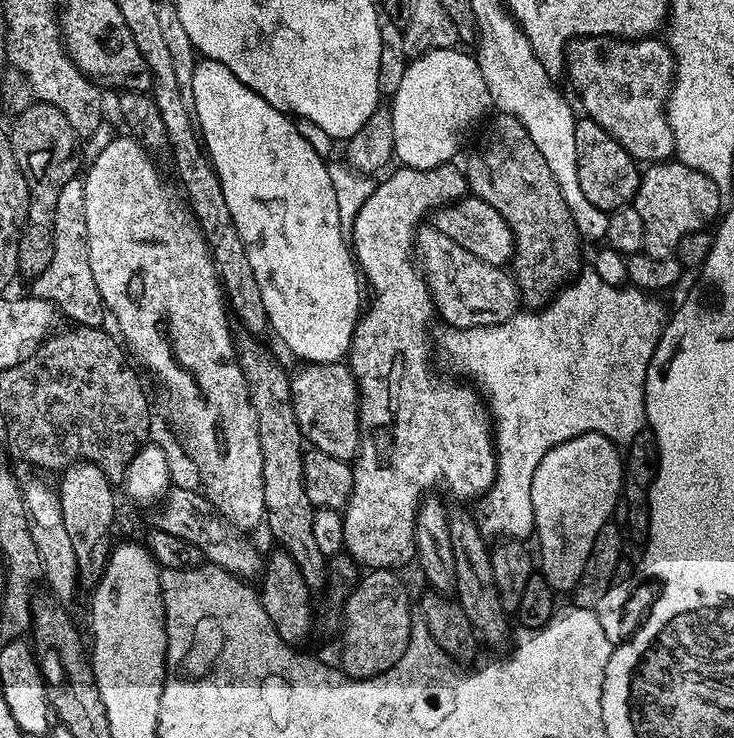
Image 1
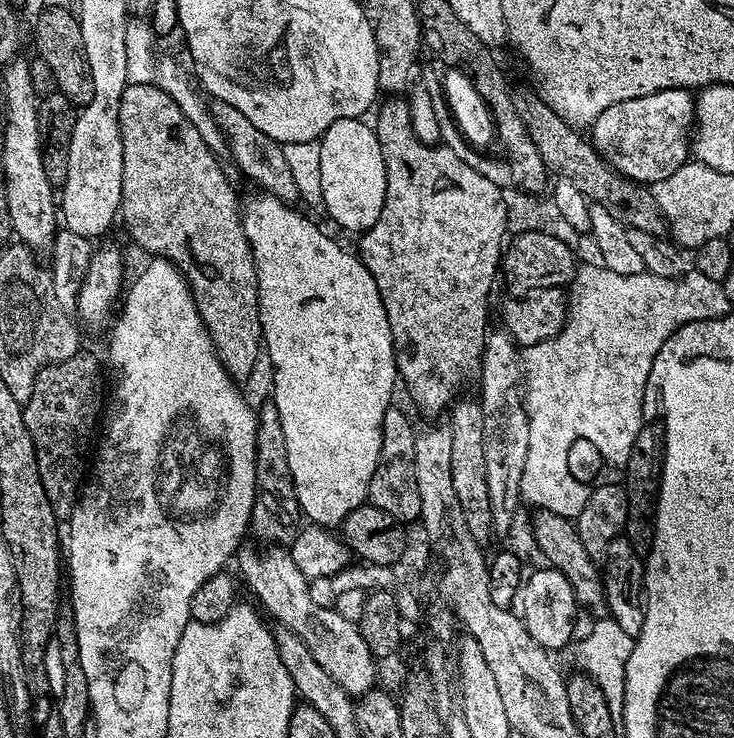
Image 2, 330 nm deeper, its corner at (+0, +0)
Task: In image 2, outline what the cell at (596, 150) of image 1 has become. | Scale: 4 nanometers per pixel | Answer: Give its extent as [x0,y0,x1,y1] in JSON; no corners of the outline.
[590,88,694,186]

